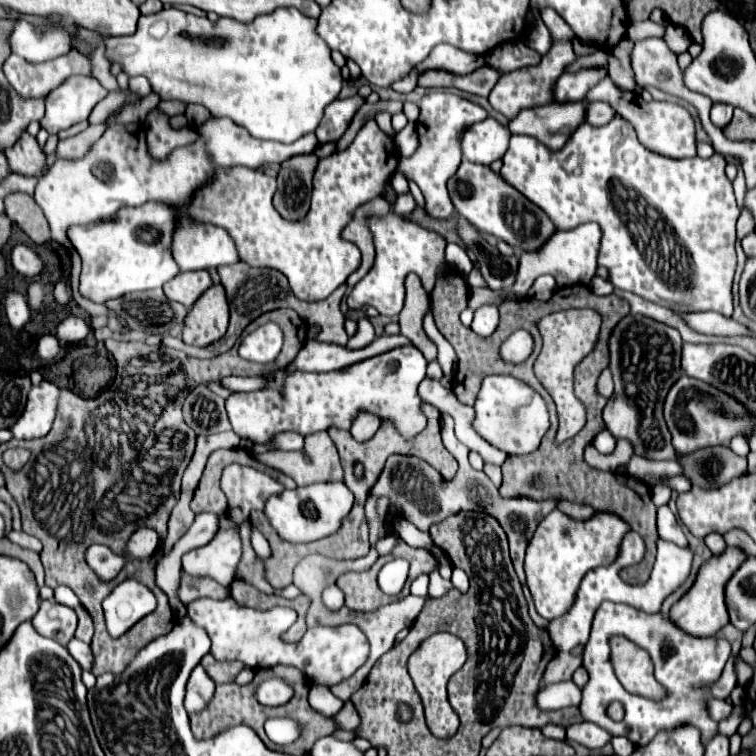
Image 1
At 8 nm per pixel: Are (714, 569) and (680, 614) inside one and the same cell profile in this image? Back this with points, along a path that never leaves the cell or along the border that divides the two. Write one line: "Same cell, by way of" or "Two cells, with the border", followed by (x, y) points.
Same cell, by way of (701, 594)

